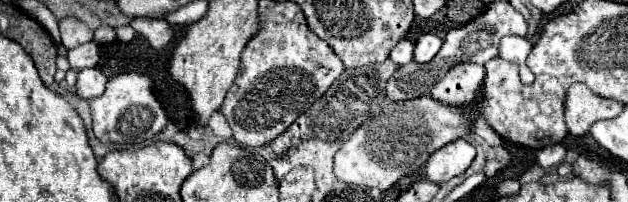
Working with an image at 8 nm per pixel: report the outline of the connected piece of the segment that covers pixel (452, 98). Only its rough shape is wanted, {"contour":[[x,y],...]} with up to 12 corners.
{"contour":[[458,63],[432,87],[446,105],[480,99],[482,65]]}

